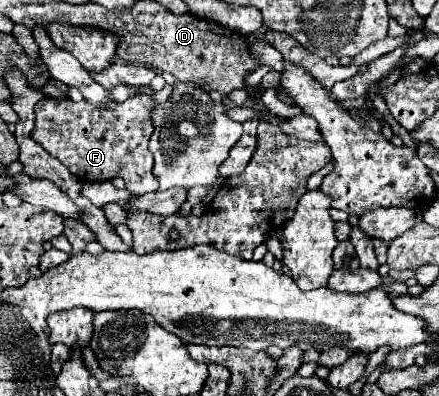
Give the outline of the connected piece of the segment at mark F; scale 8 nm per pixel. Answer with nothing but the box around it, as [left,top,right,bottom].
[32,96,158,196]

